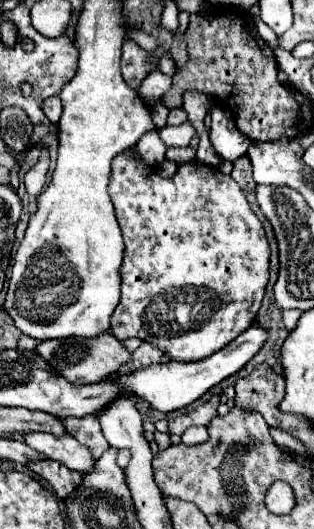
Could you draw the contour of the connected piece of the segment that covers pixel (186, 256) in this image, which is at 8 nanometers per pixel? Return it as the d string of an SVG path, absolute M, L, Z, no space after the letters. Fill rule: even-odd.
M130 146L112 162L110 194L126 246L120 266L122 296L112 314L112 334L118 340L140 338L160 348L170 360L204 360L254 324L268 282L270 248L260 220L250 210L244 192L232 176L222 172L210 174L216 168L188 162L178 164L174 176L162 178L158 168L136 158L134 150L136 146ZM164 252L172 252L172 264L168 258L162 262Z

